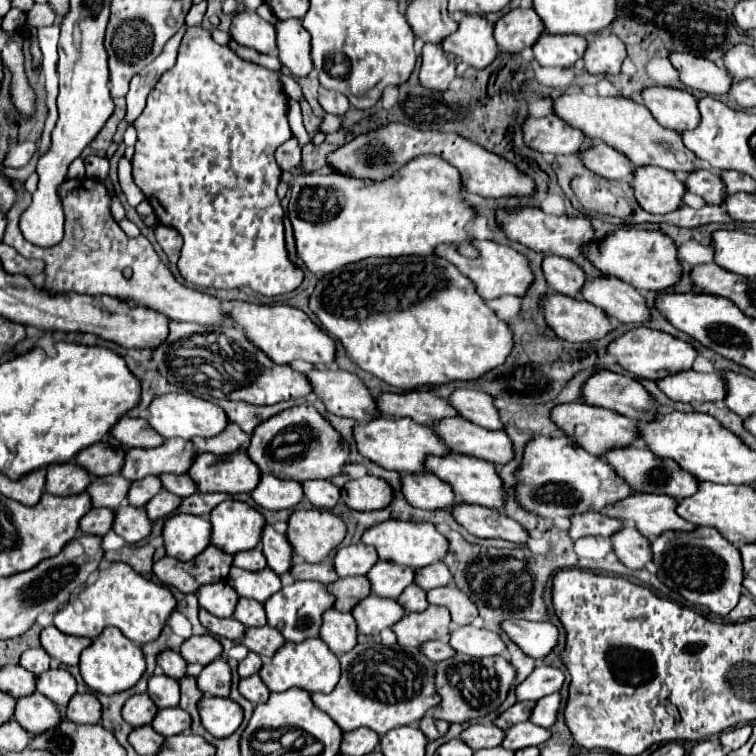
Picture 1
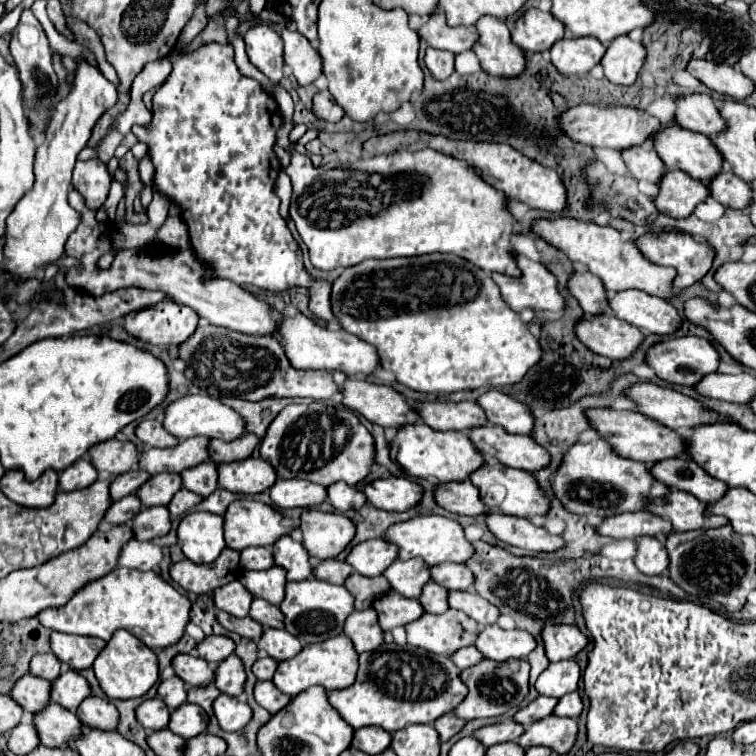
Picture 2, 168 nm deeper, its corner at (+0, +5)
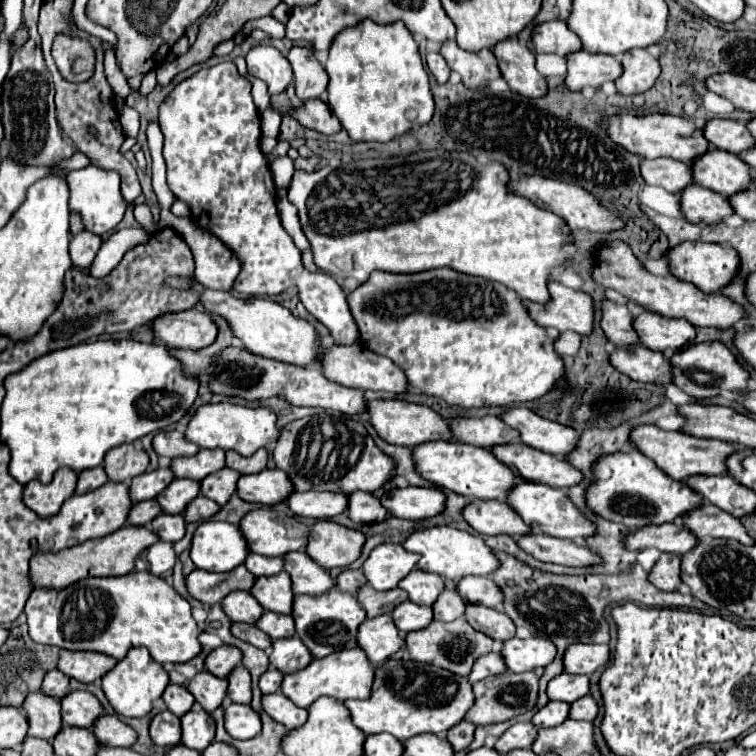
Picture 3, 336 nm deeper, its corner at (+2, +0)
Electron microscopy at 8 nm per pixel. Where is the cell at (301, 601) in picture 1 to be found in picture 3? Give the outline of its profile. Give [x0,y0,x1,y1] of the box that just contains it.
[294,588,366,658]

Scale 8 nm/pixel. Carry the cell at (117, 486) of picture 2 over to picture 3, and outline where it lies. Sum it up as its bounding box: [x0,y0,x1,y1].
[130,466,174,502]

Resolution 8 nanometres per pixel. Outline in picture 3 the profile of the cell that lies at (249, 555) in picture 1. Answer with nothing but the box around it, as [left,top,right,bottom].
[244,554,284,578]

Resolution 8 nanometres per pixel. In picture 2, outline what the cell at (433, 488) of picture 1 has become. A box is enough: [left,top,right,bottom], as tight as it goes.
[436,483,488,515]

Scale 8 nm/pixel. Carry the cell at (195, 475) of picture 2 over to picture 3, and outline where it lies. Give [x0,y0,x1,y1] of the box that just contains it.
[202,468,242,506]

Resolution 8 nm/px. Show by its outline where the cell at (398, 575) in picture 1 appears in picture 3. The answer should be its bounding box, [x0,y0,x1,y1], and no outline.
[398,570,444,606]

